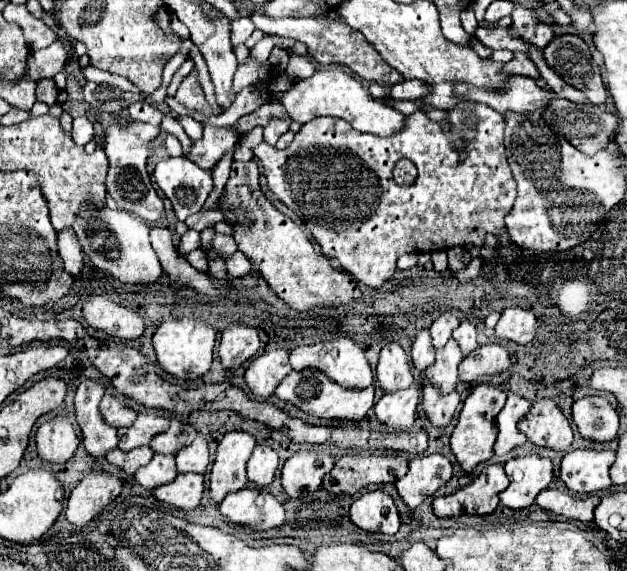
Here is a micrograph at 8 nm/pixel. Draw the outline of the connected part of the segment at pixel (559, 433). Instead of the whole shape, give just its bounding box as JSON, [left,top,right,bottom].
[519,399,573,449]

